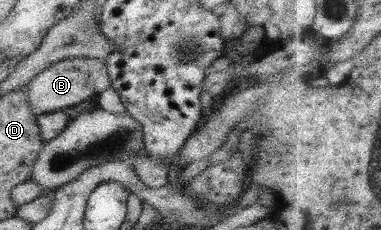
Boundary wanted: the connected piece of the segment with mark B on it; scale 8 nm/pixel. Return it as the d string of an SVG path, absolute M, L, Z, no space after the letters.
M82 57L64 59L48 66L28 82L26 102L36 117L92 100L110 86L104 60Z

